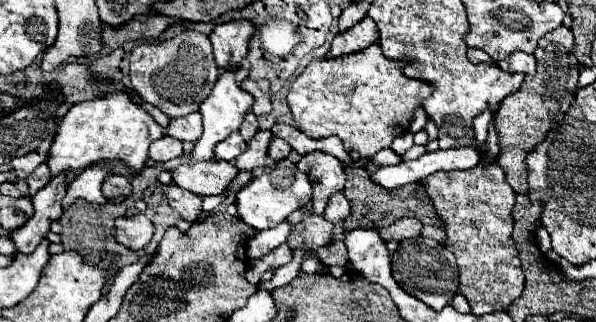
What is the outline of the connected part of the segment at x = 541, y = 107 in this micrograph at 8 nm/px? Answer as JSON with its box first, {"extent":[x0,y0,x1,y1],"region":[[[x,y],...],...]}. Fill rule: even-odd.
{"extent":[495,27,579,193],"region":[[[557,27],[547,33],[535,53],[537,57],[537,73],[525,75],[517,93],[503,99],[497,111],[495,129],[499,137],[499,165],[505,171],[507,183],[515,193],[527,193],[527,153],[547,135],[547,131],[561,121],[569,105],[575,101],[577,79],[579,79],[579,61],[573,55],[573,33],[567,27]]]}

